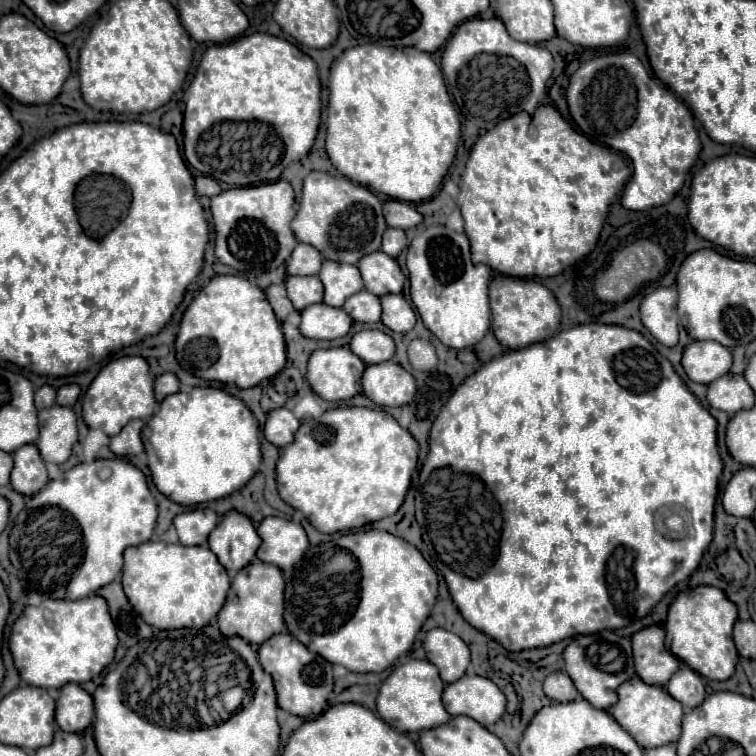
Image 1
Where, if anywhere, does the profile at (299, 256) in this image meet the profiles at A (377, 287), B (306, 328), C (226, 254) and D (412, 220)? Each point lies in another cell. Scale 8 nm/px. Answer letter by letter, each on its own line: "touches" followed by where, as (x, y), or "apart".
A: apart
B: apart
C: touches (290, 253)
D: apart

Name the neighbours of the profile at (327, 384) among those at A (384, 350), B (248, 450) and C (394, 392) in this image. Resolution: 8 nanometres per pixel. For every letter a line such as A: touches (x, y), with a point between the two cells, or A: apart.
A: touches (356, 354)
B: apart
C: touches (361, 378)

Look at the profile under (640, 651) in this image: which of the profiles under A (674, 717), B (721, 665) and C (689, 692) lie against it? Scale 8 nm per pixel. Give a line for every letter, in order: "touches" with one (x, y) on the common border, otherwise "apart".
A: touches (647, 682)
B: touches (667, 646)
C: touches (673, 674)

